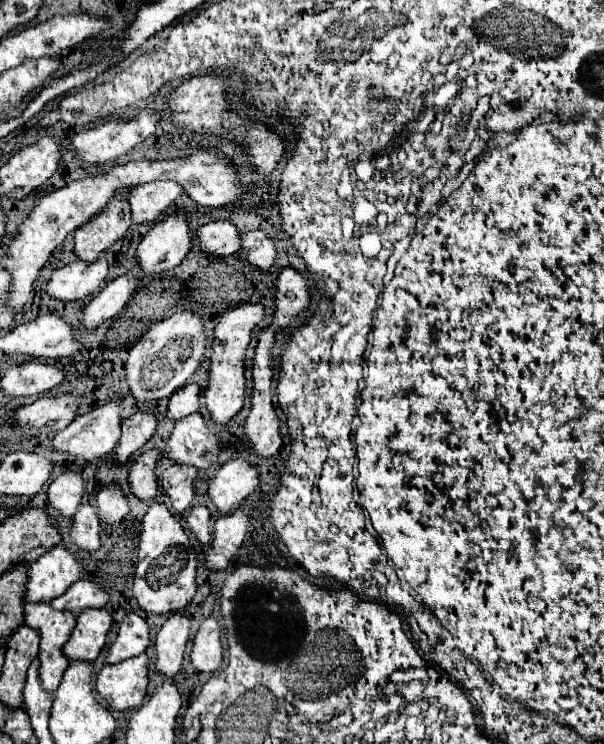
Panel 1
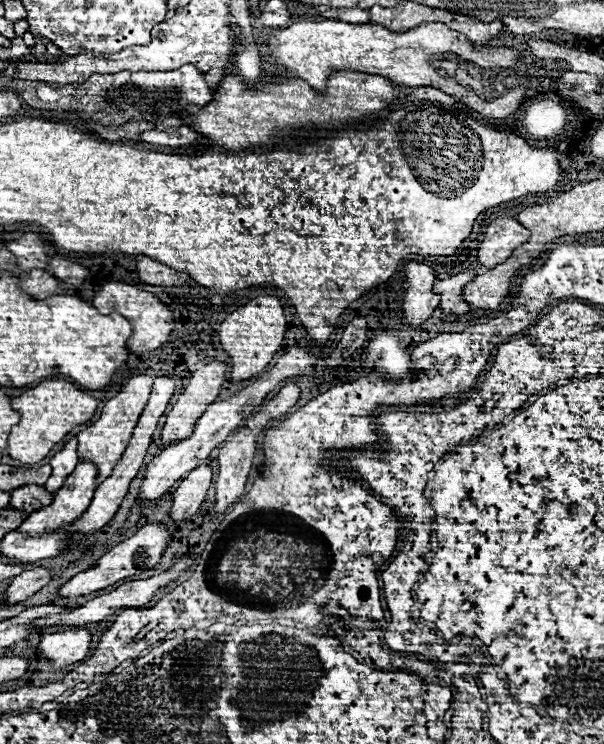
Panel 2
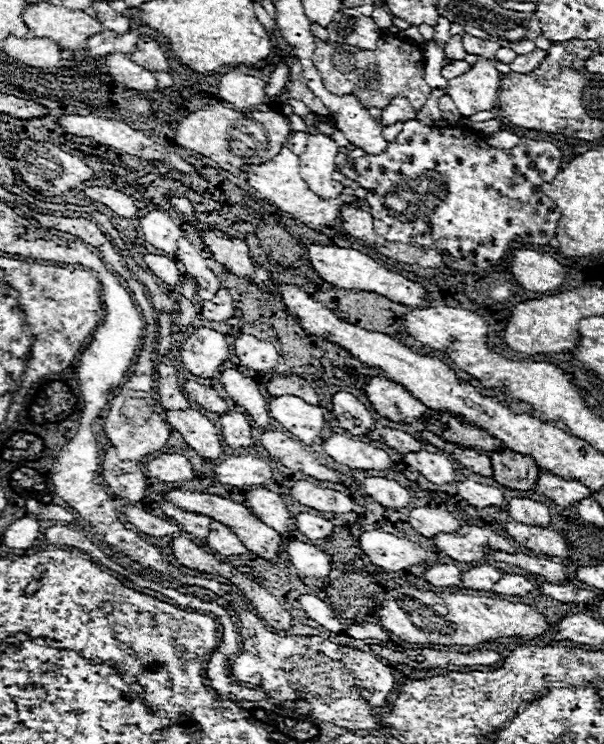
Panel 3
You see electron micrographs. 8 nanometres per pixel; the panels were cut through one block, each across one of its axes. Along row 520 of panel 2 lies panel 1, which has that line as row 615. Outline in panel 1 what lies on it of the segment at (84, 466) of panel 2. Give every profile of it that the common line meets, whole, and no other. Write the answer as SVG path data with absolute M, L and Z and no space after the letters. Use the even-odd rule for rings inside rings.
M48 602L26 604L24 606L24 624L40 634L40 652L38 652L38 674L46 692L56 692L64 670L70 662L62 658L62 642L74 630L74 614L62 614L50 610Z

